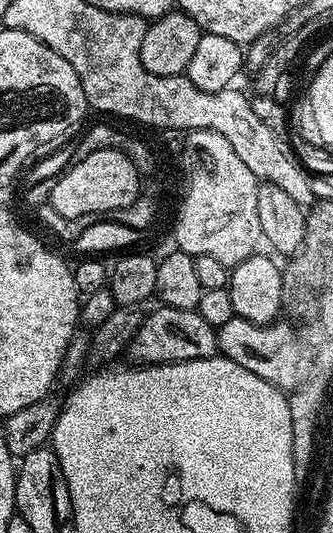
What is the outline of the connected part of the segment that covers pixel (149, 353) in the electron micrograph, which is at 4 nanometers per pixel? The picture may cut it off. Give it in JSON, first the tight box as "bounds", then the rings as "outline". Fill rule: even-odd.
{"bounds":[128,304,219,365],"outline":[[[159,304],[155,313],[147,312],[143,318],[142,325],[136,331],[136,335],[130,340],[128,346],[129,356],[134,356],[135,362],[142,365],[171,365],[177,361],[195,361],[196,359],[208,359],[219,356],[218,331],[212,323],[204,320],[197,309],[181,309],[171,305]]]}

